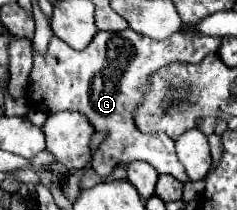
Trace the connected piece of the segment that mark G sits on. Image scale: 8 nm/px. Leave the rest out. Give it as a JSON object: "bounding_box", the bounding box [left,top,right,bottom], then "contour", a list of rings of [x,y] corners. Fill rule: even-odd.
{"bounding_box":[27,29,219,183],"contour":[[[125,29],[117,33],[97,31],[87,49],[75,51],[61,39],[53,37],[45,55],[33,49],[33,67],[27,81],[29,99],[34,108],[44,113],[59,113],[65,109],[79,111],[87,117],[95,131],[106,135],[103,144],[93,154],[92,168],[99,175],[109,175],[119,163],[147,161],[155,167],[157,173],[167,173],[187,183],[189,177],[175,155],[173,141],[165,133],[141,133],[135,127],[133,111],[137,109],[137,105],[141,105],[143,95],[149,91],[151,77],[153,73],[157,73],[159,67],[177,61],[197,63],[207,53],[215,53],[219,49],[219,41],[219,37],[187,35],[183,31],[173,33],[173,37],[169,39],[155,41],[135,33],[133,29]]]}

